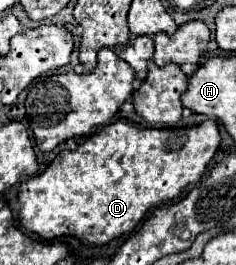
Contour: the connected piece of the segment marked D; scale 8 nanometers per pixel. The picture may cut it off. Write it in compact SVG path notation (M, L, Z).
M118 119L90 135L76 151L60 151L42 175L36 175L20 185L20 225L44 239L76 237L86 245L106 245L112 239L134 231L148 211L168 205L186 185L200 181L204 167L218 151L218 145L220 133L214 121L182 129L154 129L134 125L128 119Z

